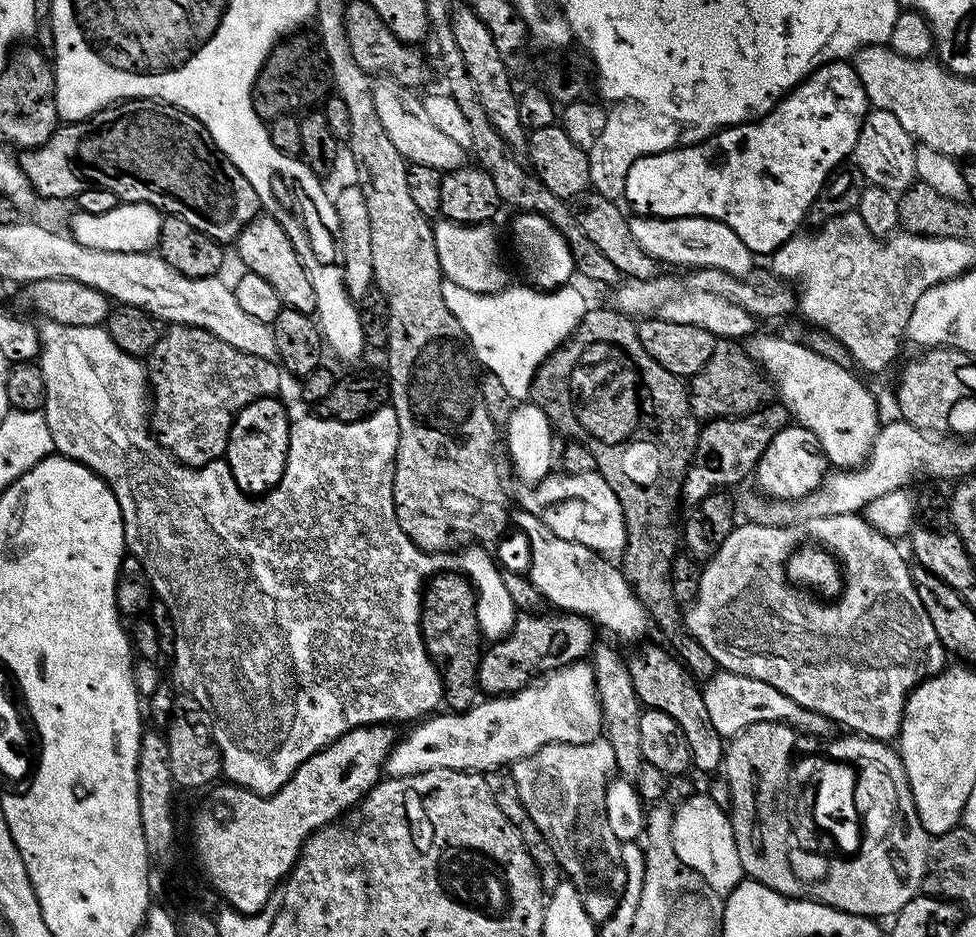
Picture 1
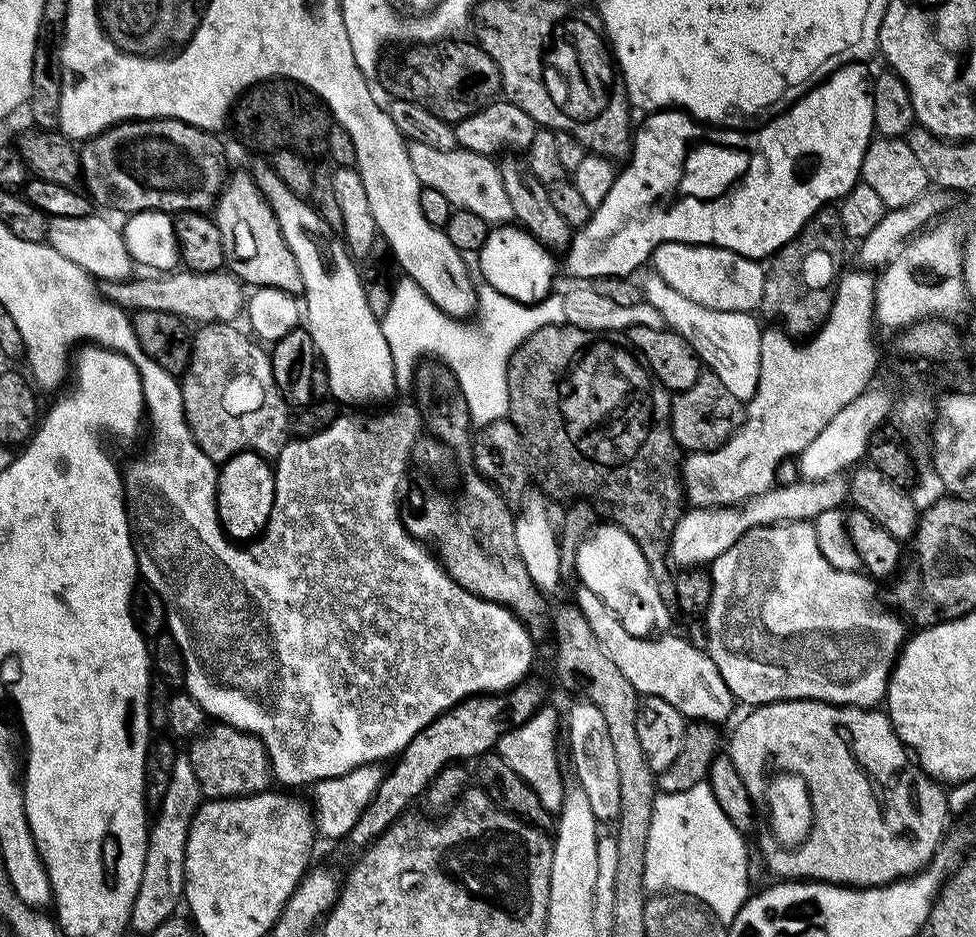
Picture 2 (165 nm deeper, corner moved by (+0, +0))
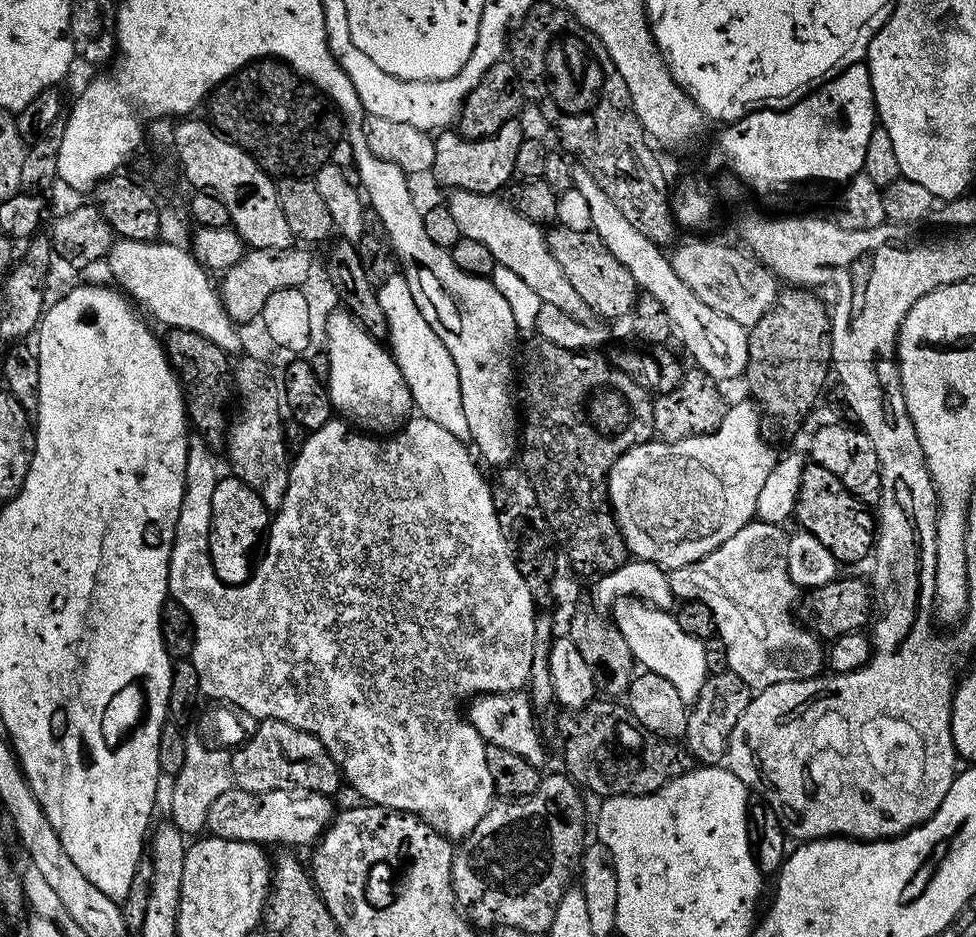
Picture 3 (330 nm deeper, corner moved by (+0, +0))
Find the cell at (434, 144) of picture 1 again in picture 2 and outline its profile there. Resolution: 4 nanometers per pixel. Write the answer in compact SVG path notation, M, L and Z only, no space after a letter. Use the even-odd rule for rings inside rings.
M415 142L408 144L408 157L414 166L414 174L420 185L438 190L451 202L453 209L476 214L489 226L507 225L513 219L510 210L510 198L506 195L506 186L502 186L500 166L493 157L474 154L459 146L451 148L448 152L439 152L437 148Z

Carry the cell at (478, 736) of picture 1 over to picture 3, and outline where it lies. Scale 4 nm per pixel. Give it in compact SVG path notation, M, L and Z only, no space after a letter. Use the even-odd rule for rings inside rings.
M238 787L227 788L210 806L207 831L227 840L254 842L261 846L315 845L334 819L333 801L317 792L303 790L270 790L269 792L247 792Z

